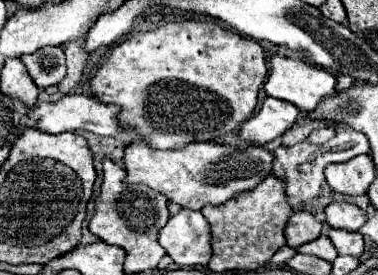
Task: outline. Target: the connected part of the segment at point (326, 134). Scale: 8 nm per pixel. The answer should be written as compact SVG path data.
M320 128L320 130L314 130L310 136L308 136L308 142L312 144L324 144L328 142L336 132L332 128Z

